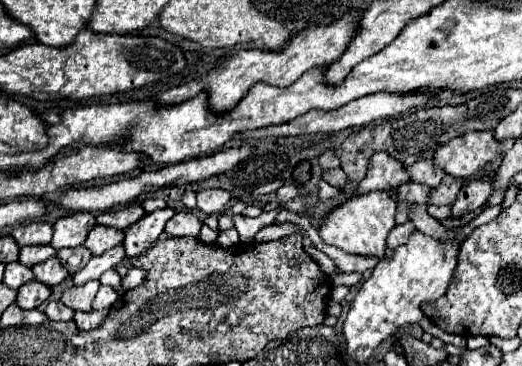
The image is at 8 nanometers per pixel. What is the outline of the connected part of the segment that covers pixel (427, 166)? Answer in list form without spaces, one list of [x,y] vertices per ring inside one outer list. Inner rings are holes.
[[[421,159],[421,161],[413,163],[413,165],[409,165],[407,171],[411,175],[411,181],[423,183],[423,185],[429,185],[429,187],[437,187],[441,183],[443,175],[445,175],[441,169],[437,169],[433,165],[431,159]]]

